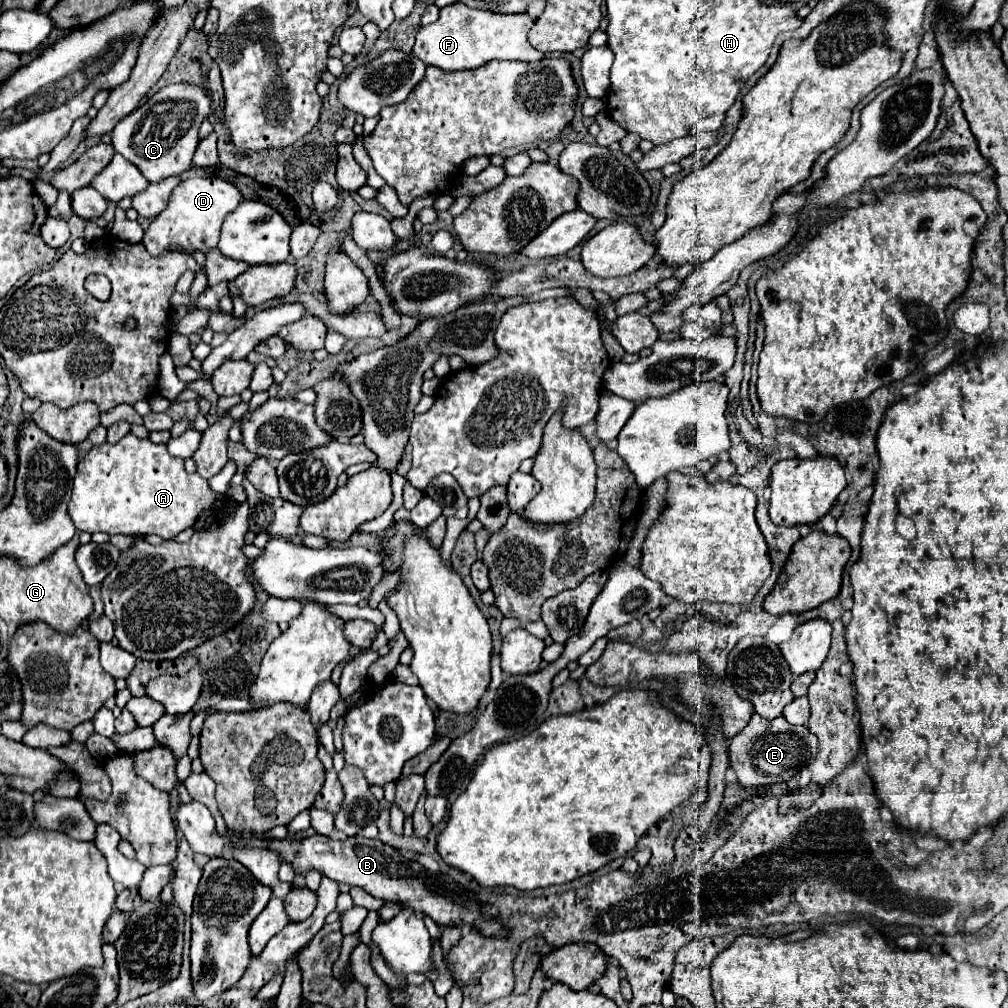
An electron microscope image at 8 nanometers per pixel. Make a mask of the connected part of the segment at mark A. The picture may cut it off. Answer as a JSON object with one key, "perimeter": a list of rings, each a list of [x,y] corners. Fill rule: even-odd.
{"perimeter":[[[128,433],[116,445],[104,443],[92,447],[86,453],[86,457],[78,463],[68,513],[78,531],[86,531],[86,533],[104,531],[108,535],[122,533],[122,535],[140,535],[140,537],[158,535],[164,541],[168,541],[174,539],[180,531],[194,525],[202,509],[214,509],[222,499],[224,499],[222,495],[210,491],[208,483],[198,473],[188,475],[184,471],[184,459],[172,457],[166,445],[154,445],[150,439],[138,439],[136,435]]]}

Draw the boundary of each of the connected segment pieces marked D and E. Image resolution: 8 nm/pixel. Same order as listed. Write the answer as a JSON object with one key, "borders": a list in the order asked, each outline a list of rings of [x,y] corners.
{"borders":[[[[220,177],[186,179],[174,189],[168,207],[150,223],[150,227],[144,233],[142,245],[150,255],[156,257],[168,253],[170,245],[182,245],[188,253],[192,253],[194,249],[200,251],[214,249],[218,245],[220,227],[226,215],[232,213],[242,201],[244,201],[242,193]]],[[[752,715],[750,723],[730,741],[728,747],[730,767],[736,771],[742,787],[762,787],[790,781],[816,757],[816,751],[818,739],[806,727],[790,725],[784,717],[768,721],[760,715]]]]}

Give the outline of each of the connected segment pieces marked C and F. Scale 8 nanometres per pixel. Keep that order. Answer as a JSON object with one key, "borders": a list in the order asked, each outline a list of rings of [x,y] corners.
{"borders":[[[[168,85],[152,95],[146,105],[140,105],[128,117],[120,119],[112,131],[112,147],[124,159],[140,167],[148,183],[160,183],[172,175],[180,175],[192,167],[192,157],[198,147],[200,123],[210,113],[210,97],[194,85]]],[[[456,1],[456,3],[440,9],[438,21],[418,29],[412,55],[416,55],[426,65],[442,67],[444,71],[474,69],[474,67],[482,67],[484,63],[490,63],[492,59],[542,61],[546,55],[536,51],[526,39],[526,33],[530,31],[532,25],[534,25],[534,21],[530,19],[528,13],[498,15],[498,13],[490,13],[490,11],[470,9],[464,3]]]]}

